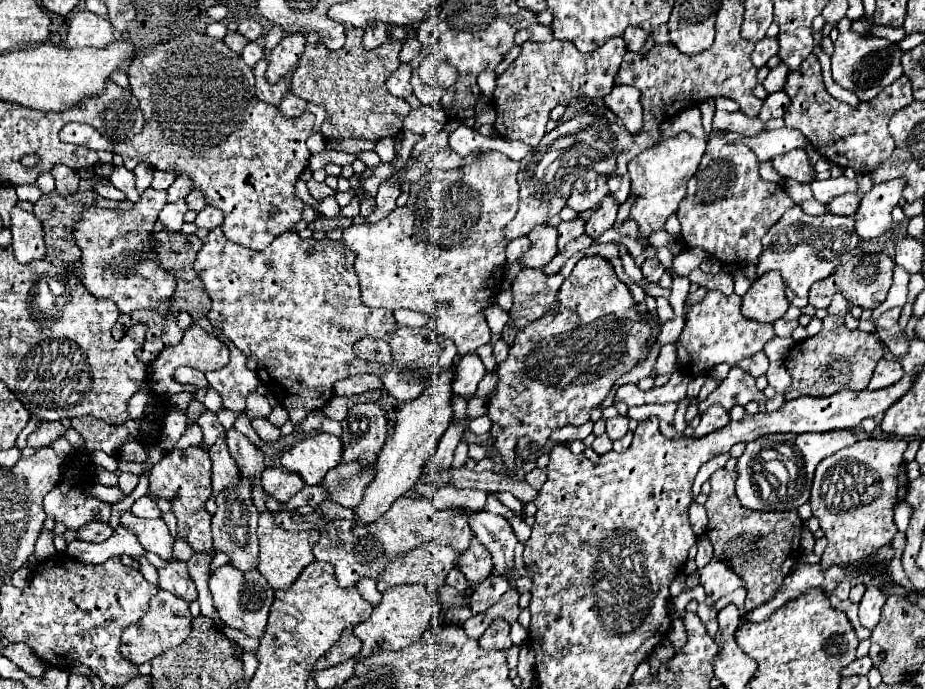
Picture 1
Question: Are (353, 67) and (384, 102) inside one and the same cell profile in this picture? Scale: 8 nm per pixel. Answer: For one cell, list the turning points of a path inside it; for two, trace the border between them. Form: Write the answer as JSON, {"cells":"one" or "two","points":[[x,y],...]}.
{"cells":"one","points":[[365,88]]}

